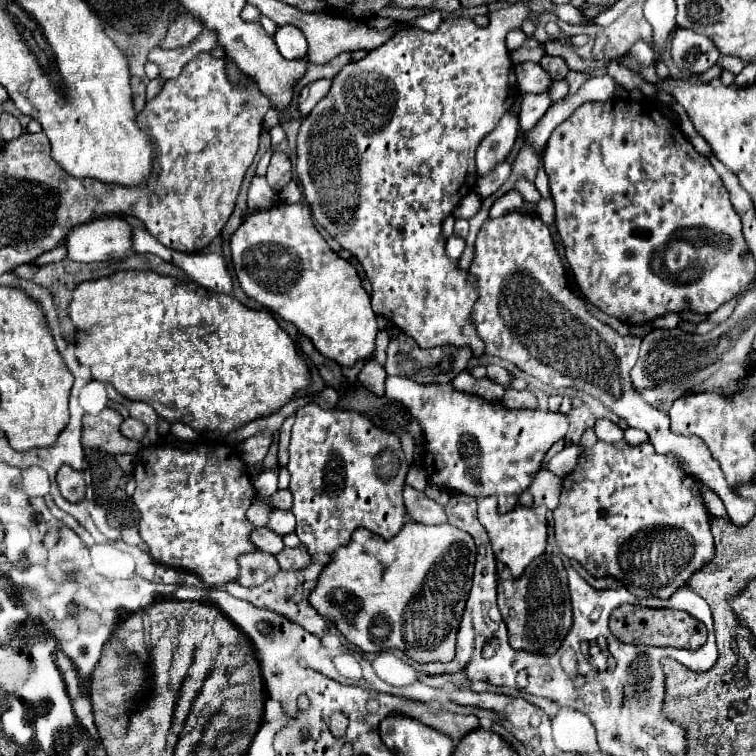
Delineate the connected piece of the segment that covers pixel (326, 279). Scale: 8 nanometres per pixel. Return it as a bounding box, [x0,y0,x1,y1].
[229,203,377,367]

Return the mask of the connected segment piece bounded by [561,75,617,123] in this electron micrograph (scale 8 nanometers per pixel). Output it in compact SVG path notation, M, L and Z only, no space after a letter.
M603 75L603 77L589 77L585 81L585 85L573 95L573 97L565 97L561 99L561 123L571 117L571 113L575 109L579 109L581 105L595 103L595 101L607 101L613 97L615 93L615 79L611 75Z

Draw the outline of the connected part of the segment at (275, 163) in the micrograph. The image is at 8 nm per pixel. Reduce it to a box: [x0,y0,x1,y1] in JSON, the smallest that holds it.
[265,151,293,193]

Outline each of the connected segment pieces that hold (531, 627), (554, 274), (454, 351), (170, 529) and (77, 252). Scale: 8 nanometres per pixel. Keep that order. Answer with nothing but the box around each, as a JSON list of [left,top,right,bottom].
[[497,553,571,653],[469,211,755,525],[385,333,473,383],[133,443,257,587],[65,217,133,263]]

